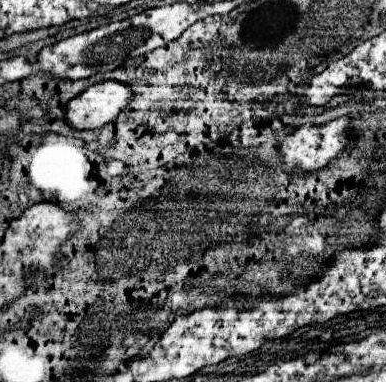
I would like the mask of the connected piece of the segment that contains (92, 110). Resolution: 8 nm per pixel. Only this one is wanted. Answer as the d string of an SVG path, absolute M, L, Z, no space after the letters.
M100 81L66 105L66 121L76 129L100 129L112 123L136 93L120 81Z

